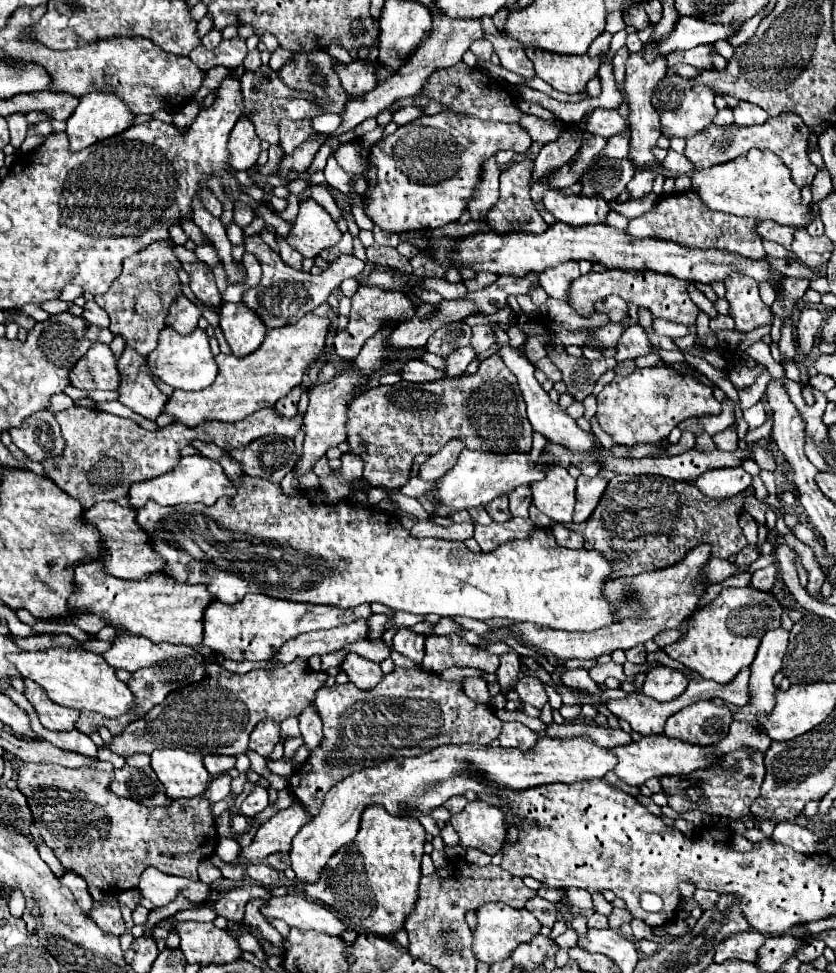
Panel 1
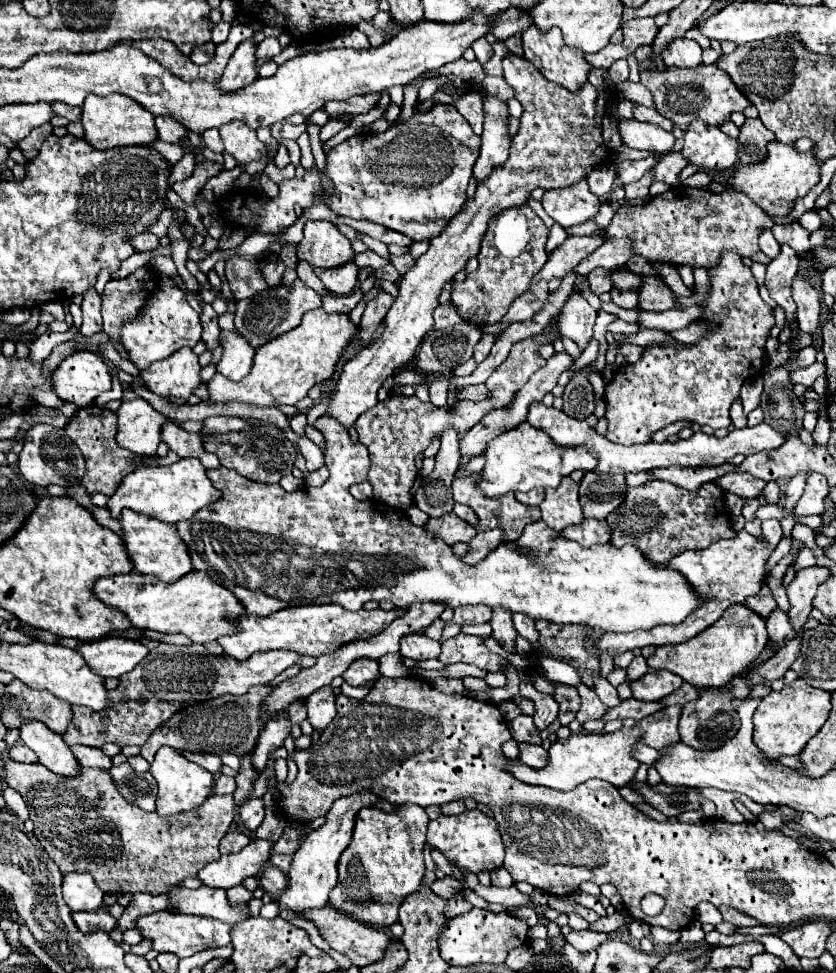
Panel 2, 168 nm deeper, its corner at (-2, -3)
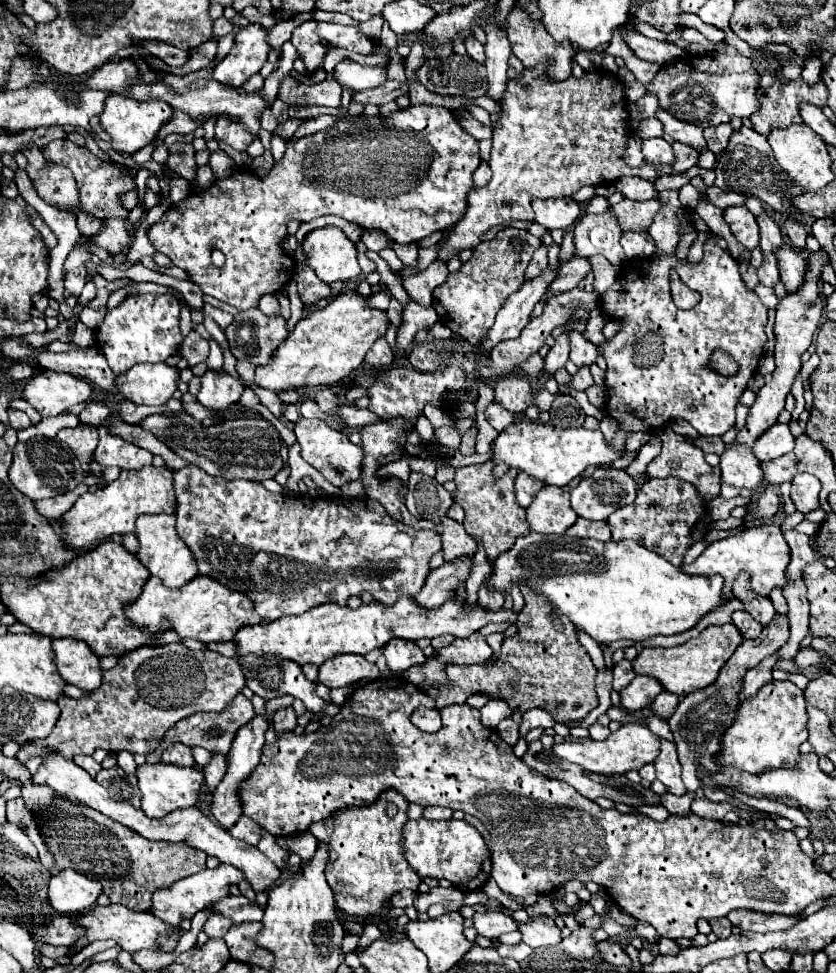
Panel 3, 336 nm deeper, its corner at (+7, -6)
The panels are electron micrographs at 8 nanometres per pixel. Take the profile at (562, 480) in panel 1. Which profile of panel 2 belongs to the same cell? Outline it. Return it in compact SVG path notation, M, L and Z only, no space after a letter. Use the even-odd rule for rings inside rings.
M568 476L560 482L558 488L548 488L540 510L542 520L556 532L560 532L564 526L580 524L584 520L584 514L578 502L578 484Z

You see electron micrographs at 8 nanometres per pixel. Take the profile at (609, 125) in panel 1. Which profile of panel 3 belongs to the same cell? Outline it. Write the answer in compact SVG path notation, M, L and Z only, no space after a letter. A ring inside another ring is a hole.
M663 137L645 139L641 151L643 151L645 161L649 161L649 163L665 163L665 165L671 165L673 151L671 151L671 145Z

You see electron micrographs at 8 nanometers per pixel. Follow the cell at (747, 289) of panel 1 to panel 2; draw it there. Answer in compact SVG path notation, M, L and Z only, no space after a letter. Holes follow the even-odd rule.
M730 250L722 252L720 264L708 270L708 276L710 276L710 294L698 306L702 308L700 318L714 324L710 334L682 348L678 348L674 342L664 342L664 344L654 342L644 348L642 358L638 362L620 366L612 378L612 384L606 386L606 394L604 394L606 420L608 420L606 438L610 442L622 444L622 446L644 444L644 442L650 442L656 430L662 430L668 424L674 424L678 420L698 422L700 426L708 424L714 430L728 428L732 424L730 406L738 400L742 384L758 376L760 370L764 368L764 356L766 356L764 344L774 326L774 310L760 298L758 284L750 268L742 264L738 252L730 252Z

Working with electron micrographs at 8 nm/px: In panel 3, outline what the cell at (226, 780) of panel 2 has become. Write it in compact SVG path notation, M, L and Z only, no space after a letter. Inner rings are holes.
M213 755L211 763L203 769L205 771L205 783L207 783L207 787L211 787L211 791L221 783L221 779L225 775L225 769L227 769L225 755Z

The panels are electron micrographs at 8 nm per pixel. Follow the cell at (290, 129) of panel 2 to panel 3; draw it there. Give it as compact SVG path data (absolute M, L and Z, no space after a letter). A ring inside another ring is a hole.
M276 99L271 106L271 111L279 123L283 123L289 118L288 109L289 106L285 104L281 99Z

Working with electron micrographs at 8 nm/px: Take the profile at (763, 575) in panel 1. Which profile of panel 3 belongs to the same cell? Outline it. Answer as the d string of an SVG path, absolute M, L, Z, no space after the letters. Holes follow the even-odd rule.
M735 611L731 615L731 621L739 627L739 631L743 633L745 639L755 639L759 635L759 631L763 629L747 611Z

